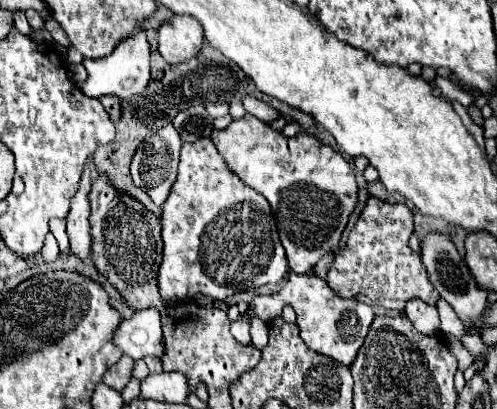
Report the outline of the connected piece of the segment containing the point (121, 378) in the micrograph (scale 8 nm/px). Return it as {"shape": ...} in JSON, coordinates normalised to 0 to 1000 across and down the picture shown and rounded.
{"shape":[[[247,868],[223,902],[215,902],[215,912],[207,917],[207,936],[231,956],[247,956],[247,946],[264,927],[264,902],[268,902],[268,878]]]}

